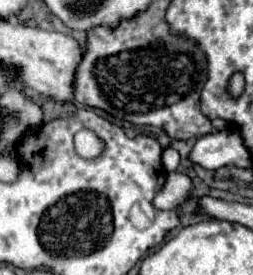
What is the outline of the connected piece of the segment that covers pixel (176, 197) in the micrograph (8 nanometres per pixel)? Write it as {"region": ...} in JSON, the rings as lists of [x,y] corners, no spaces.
{"region":[[[169,173],[165,187],[157,193],[153,199],[153,205],[157,209],[175,209],[185,197],[189,195],[191,189],[191,179],[183,173]]]}

